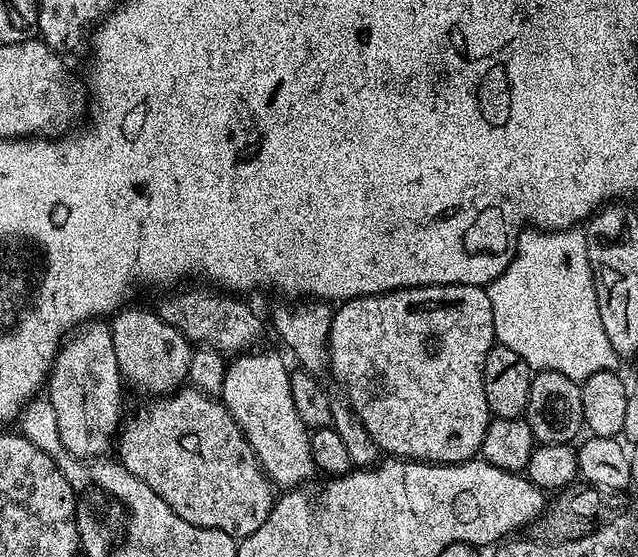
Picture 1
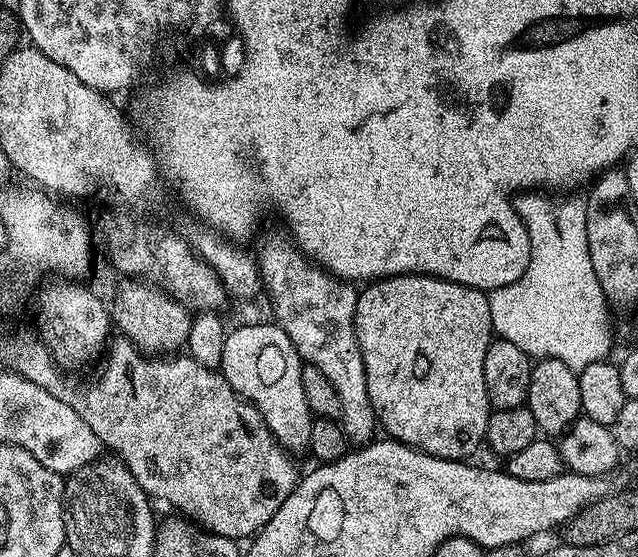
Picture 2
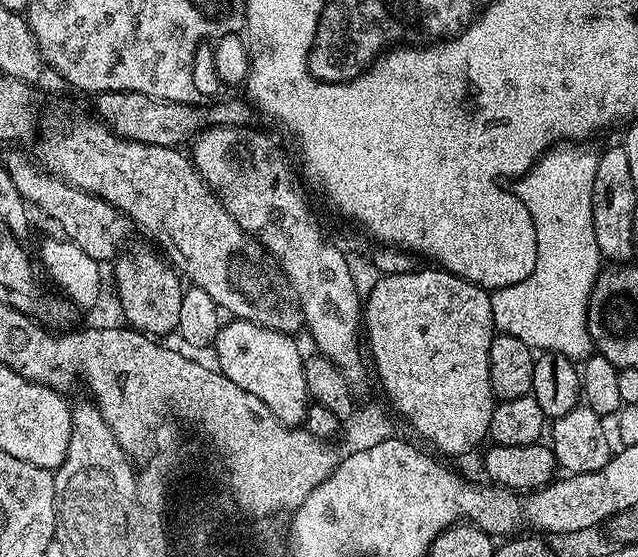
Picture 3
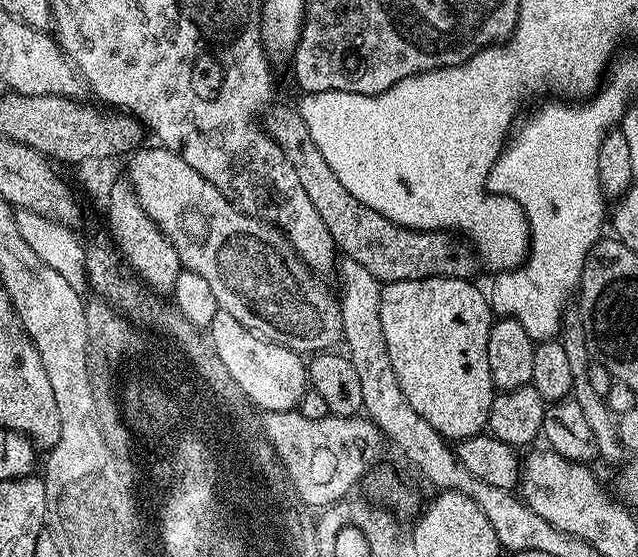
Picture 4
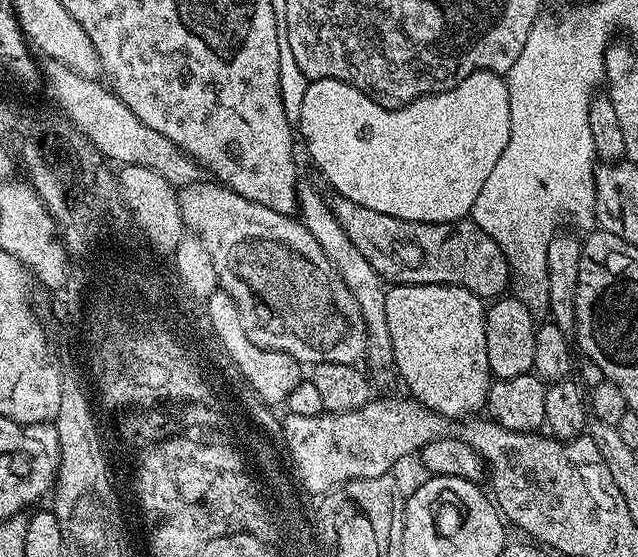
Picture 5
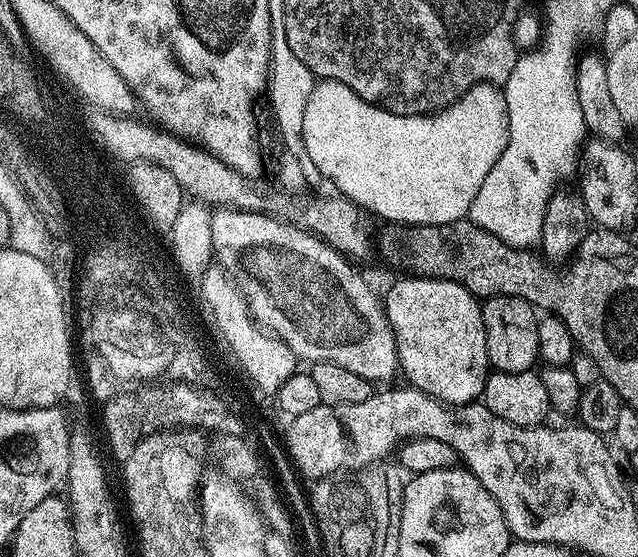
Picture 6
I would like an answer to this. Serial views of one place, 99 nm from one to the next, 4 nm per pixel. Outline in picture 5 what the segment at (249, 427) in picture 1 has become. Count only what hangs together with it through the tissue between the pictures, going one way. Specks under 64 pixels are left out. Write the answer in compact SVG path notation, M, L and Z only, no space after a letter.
M217 290L211 292L209 296L212 297L212 322L215 324L218 338L221 339L222 345L226 346L226 350L229 351L238 370L245 376L246 382L250 386L260 389L260 392L267 397L267 402L283 403L290 394L290 390L294 390L294 386L298 386L298 382L302 378L300 361L285 352L271 352L269 348L263 348L250 342L250 338L246 338L246 330L240 321L238 306L234 306L230 294Z

